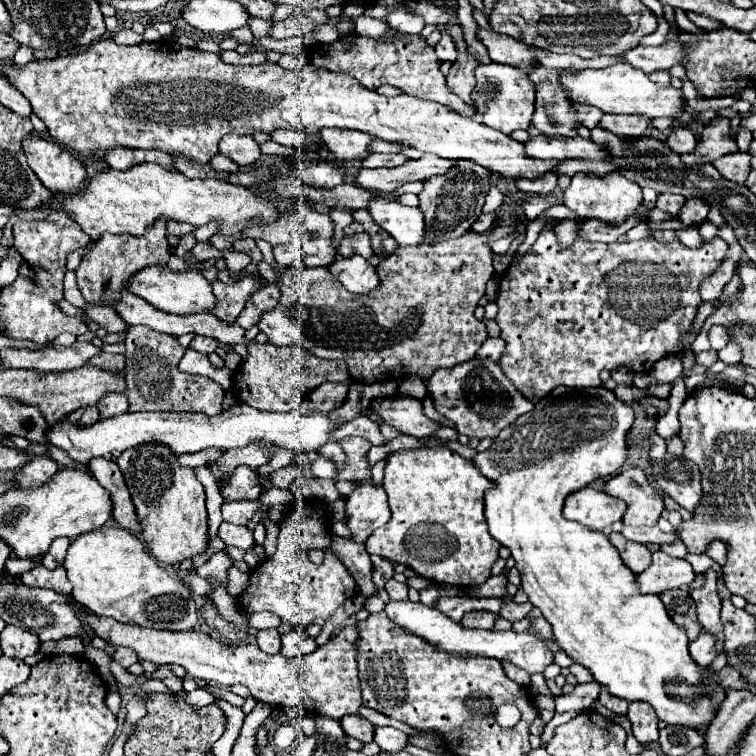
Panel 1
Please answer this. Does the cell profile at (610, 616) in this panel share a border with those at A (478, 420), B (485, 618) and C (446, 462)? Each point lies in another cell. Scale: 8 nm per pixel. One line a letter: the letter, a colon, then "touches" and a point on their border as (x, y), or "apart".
A: touches (514, 421)
B: apart
C: touches (484, 502)

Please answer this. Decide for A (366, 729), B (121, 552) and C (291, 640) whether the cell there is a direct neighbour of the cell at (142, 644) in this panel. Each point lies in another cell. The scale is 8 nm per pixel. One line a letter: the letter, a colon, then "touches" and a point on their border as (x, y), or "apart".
A: touches (347, 714)
B: touches (135, 625)
C: touches (298, 655)

